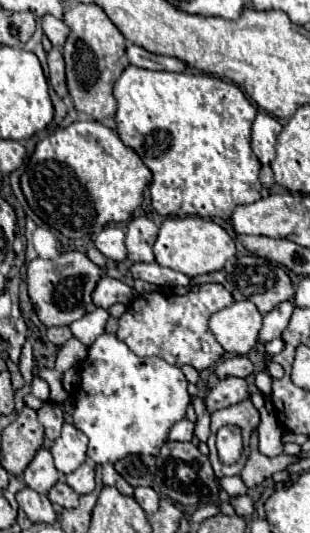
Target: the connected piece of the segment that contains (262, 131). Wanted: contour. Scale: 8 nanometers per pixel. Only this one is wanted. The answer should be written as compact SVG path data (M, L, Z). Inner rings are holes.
M259 113L253 123L253 135L251 135L251 147L257 159L265 165L275 159L275 143L277 135L281 133L279 121L269 117L267 113Z

